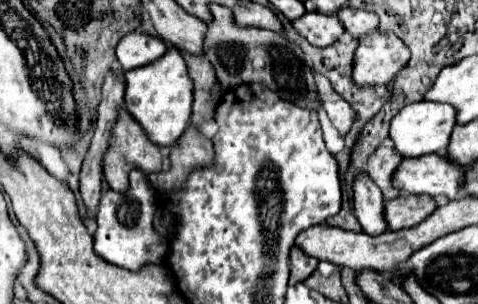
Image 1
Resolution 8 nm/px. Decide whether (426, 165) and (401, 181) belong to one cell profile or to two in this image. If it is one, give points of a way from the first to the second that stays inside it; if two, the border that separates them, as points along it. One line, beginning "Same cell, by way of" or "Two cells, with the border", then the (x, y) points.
Same cell, by way of (418, 181)

